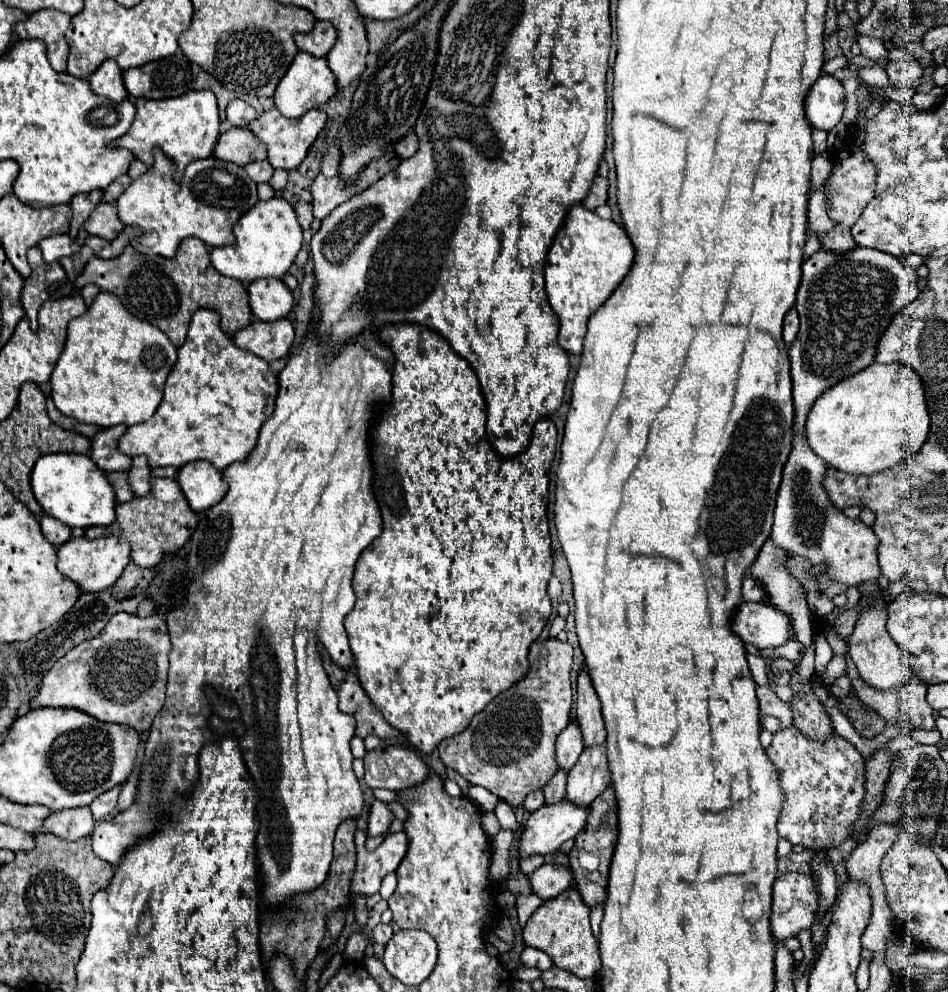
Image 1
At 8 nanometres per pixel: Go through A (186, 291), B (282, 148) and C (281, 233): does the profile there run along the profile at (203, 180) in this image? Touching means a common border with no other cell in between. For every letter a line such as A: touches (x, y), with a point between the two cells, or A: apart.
A: touches (180, 244)
B: apart
C: touches (233, 227)

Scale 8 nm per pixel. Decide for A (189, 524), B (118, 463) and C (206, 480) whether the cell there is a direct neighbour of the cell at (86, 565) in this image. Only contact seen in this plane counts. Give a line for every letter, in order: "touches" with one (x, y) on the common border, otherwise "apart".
A: touches (123, 538)
B: apart
C: apart

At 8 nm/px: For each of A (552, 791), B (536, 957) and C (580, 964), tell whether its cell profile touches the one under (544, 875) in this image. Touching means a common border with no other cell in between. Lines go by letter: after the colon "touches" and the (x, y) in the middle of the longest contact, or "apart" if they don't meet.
A: apart
B: apart
C: touches (558, 894)

